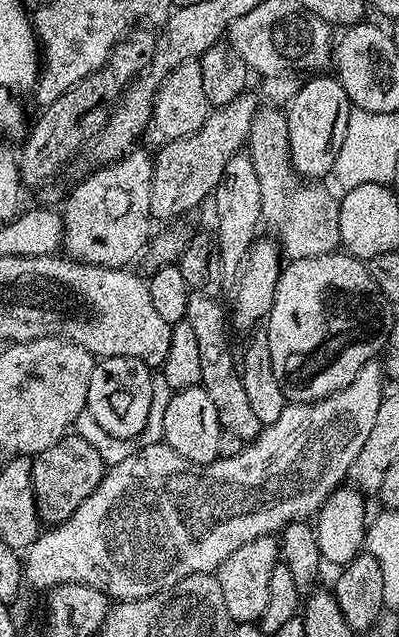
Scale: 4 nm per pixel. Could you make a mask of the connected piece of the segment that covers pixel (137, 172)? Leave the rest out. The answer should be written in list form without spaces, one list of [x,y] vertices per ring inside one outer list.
[[[134,148],[123,155],[118,162],[110,162],[89,174],[73,190],[73,195],[65,202],[63,217],[65,220],[65,236],[63,250],[74,262],[84,262],[87,266],[128,267],[129,262],[137,258],[137,253],[144,251],[151,241],[149,218],[153,214],[151,208],[151,180],[153,179],[153,158],[141,148]]]

